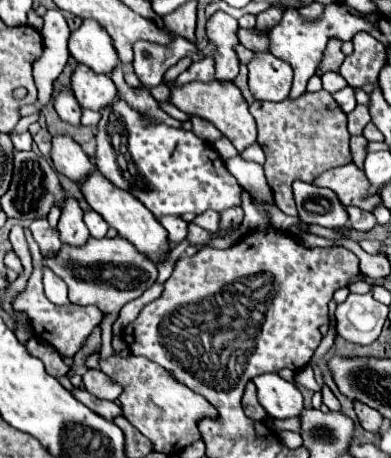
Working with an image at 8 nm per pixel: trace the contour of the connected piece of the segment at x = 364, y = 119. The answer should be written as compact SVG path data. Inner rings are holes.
M357 104L357 108L349 114L349 134L351 134L351 136L359 136L369 122L371 122L369 108Z

